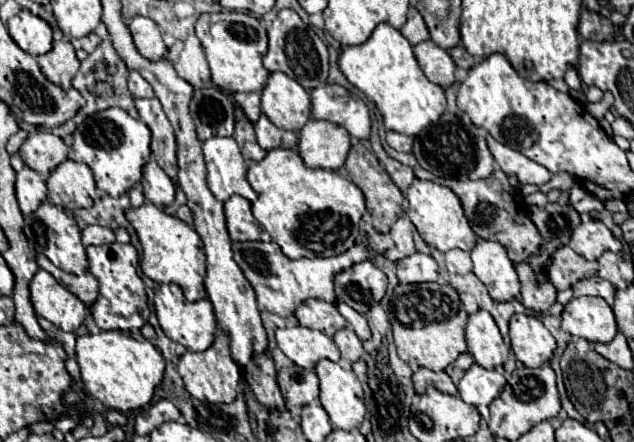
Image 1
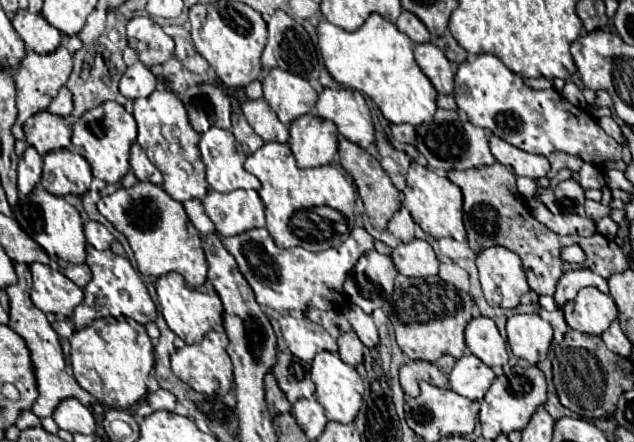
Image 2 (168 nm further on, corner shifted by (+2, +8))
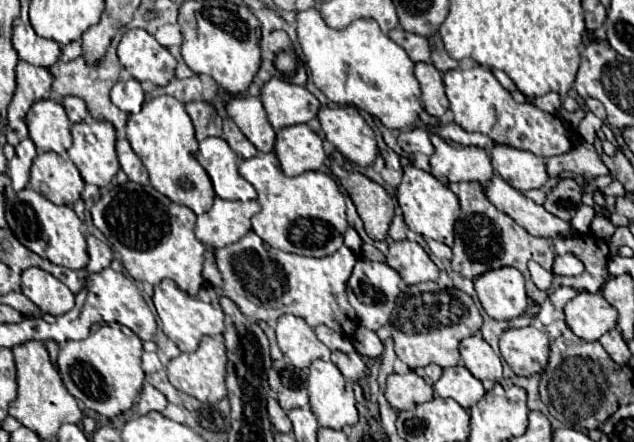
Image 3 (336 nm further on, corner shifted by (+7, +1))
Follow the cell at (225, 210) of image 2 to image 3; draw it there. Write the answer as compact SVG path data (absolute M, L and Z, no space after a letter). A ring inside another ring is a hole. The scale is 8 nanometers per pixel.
M214 198L214 206L210 208L210 212L198 216L194 234L200 242L212 248L228 246L252 230L250 220L256 212L260 212L258 200L240 202Z

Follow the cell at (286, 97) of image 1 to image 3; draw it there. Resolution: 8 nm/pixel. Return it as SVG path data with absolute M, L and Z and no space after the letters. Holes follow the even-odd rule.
M272 78L262 86L260 100L274 130L304 124L316 118L320 102L304 88L280 78Z

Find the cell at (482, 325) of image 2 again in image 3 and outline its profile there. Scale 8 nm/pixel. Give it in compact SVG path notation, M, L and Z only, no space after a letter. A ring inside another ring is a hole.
M478 334L468 336L460 342L460 354L464 366L478 378L478 380L500 380L502 378L502 360L492 350L492 346Z

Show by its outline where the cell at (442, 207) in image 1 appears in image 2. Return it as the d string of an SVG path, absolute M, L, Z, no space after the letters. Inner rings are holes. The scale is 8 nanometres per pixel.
M411 161L407 173L407 187L403 189L403 207L409 209L413 221L425 231L431 233L435 239L453 237L455 241L465 243L467 233L463 227L463 195L461 189L451 183L447 177L439 177L433 169L421 167L419 163Z

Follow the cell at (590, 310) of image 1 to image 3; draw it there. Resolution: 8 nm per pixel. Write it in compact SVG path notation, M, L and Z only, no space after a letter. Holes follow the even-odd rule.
M580 292L572 298L566 308L568 328L586 342L596 342L602 334L616 326L616 310L604 300L602 294Z

